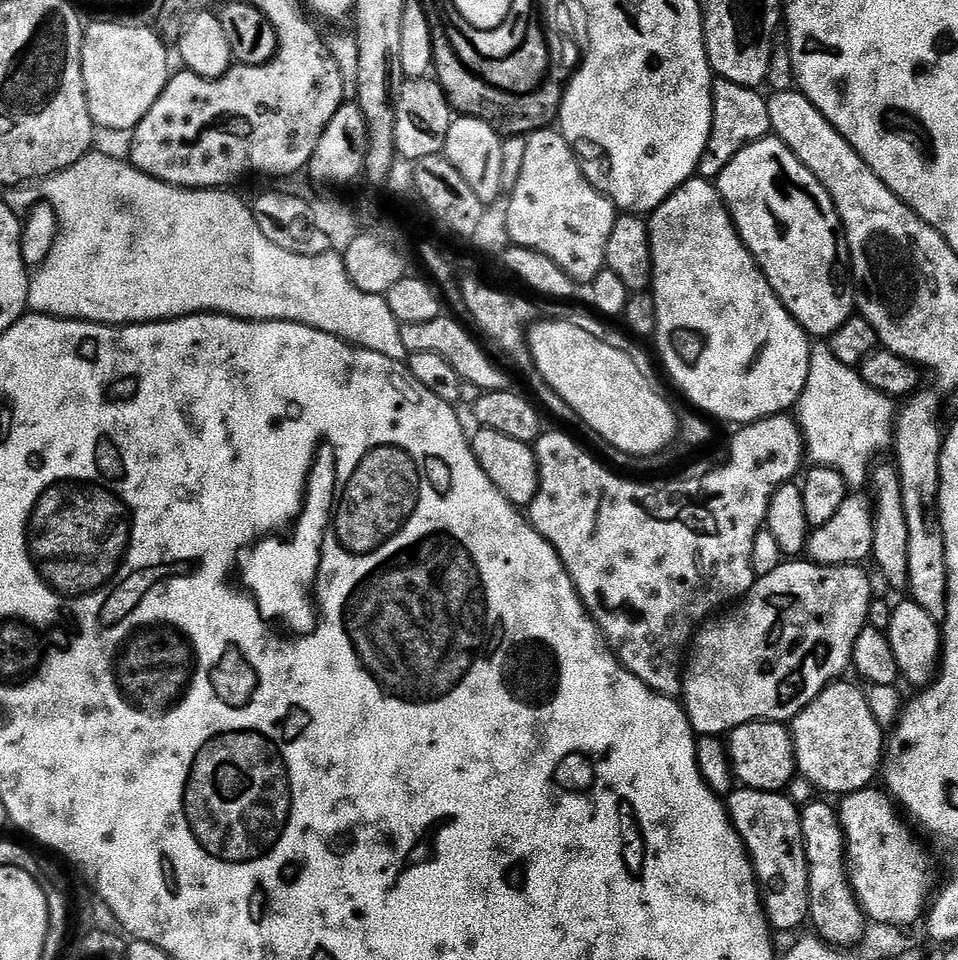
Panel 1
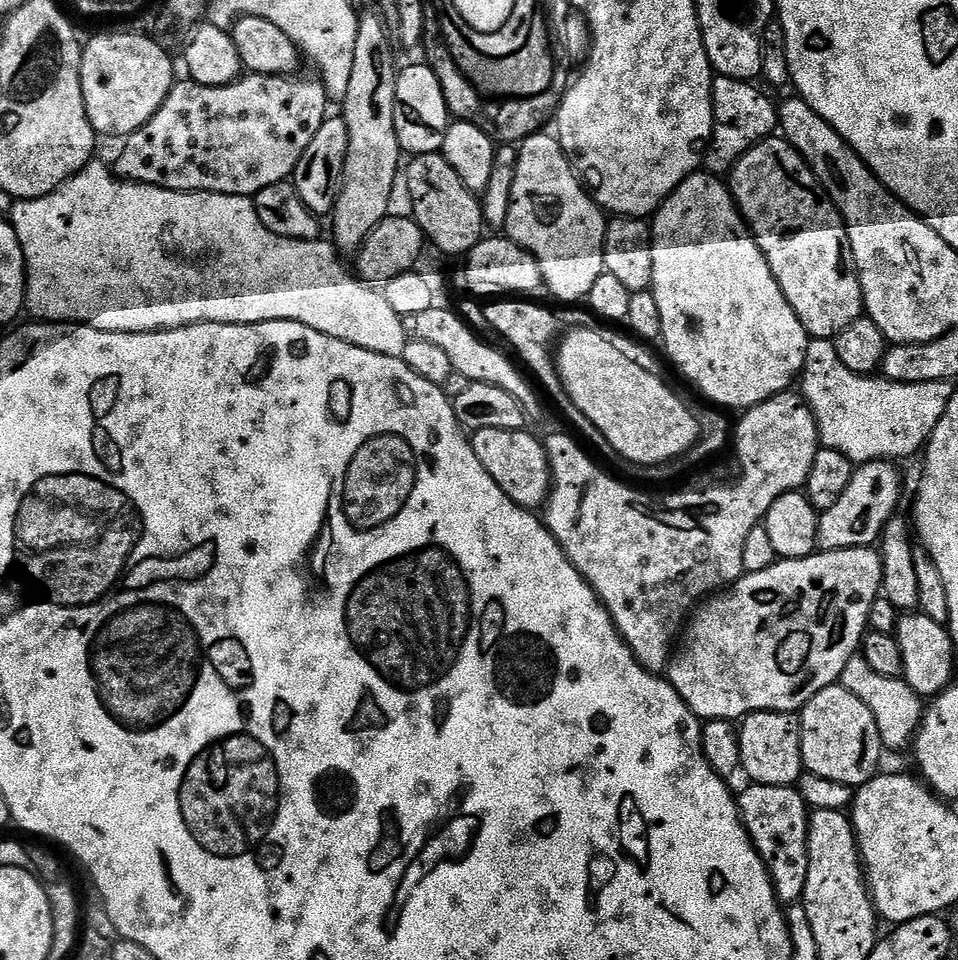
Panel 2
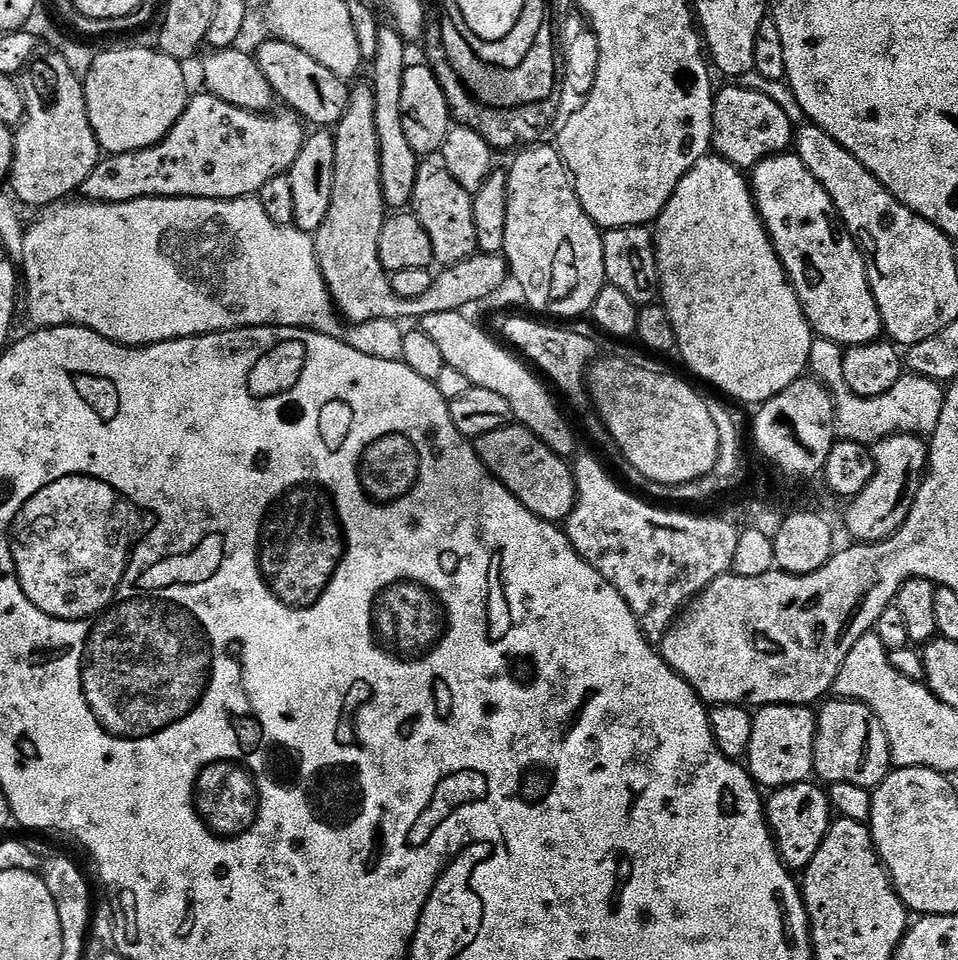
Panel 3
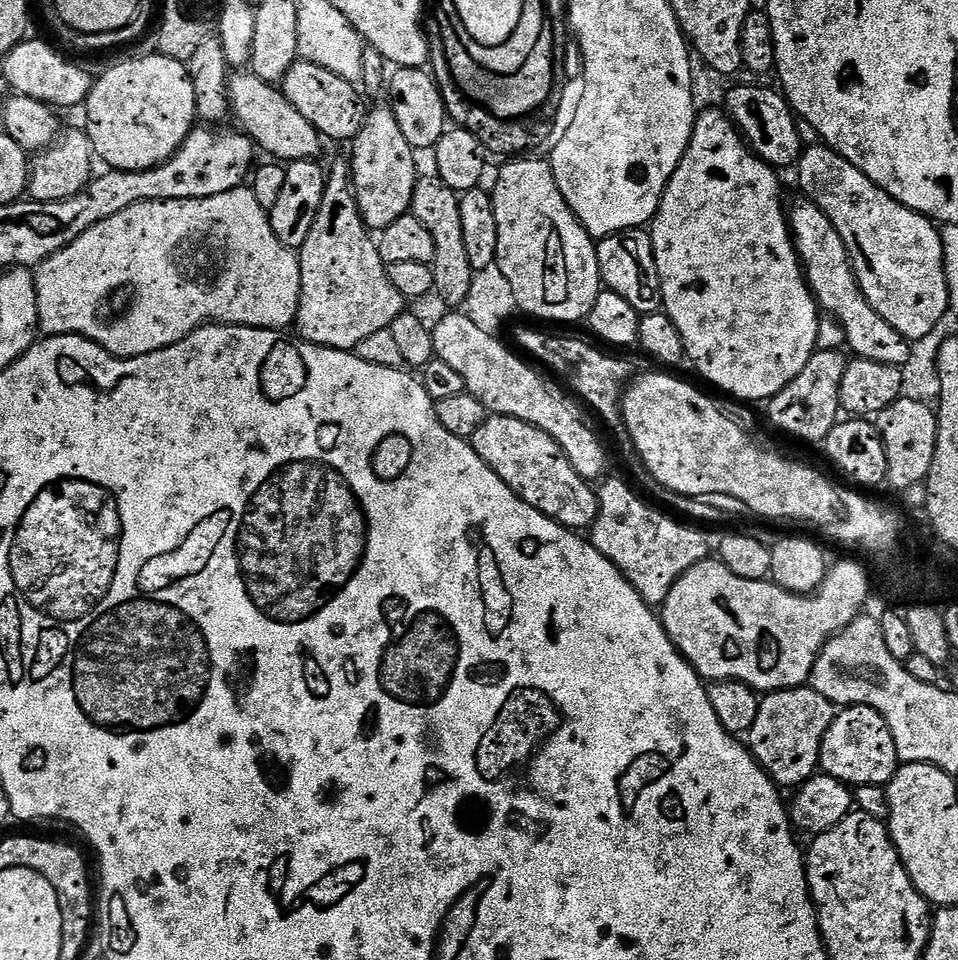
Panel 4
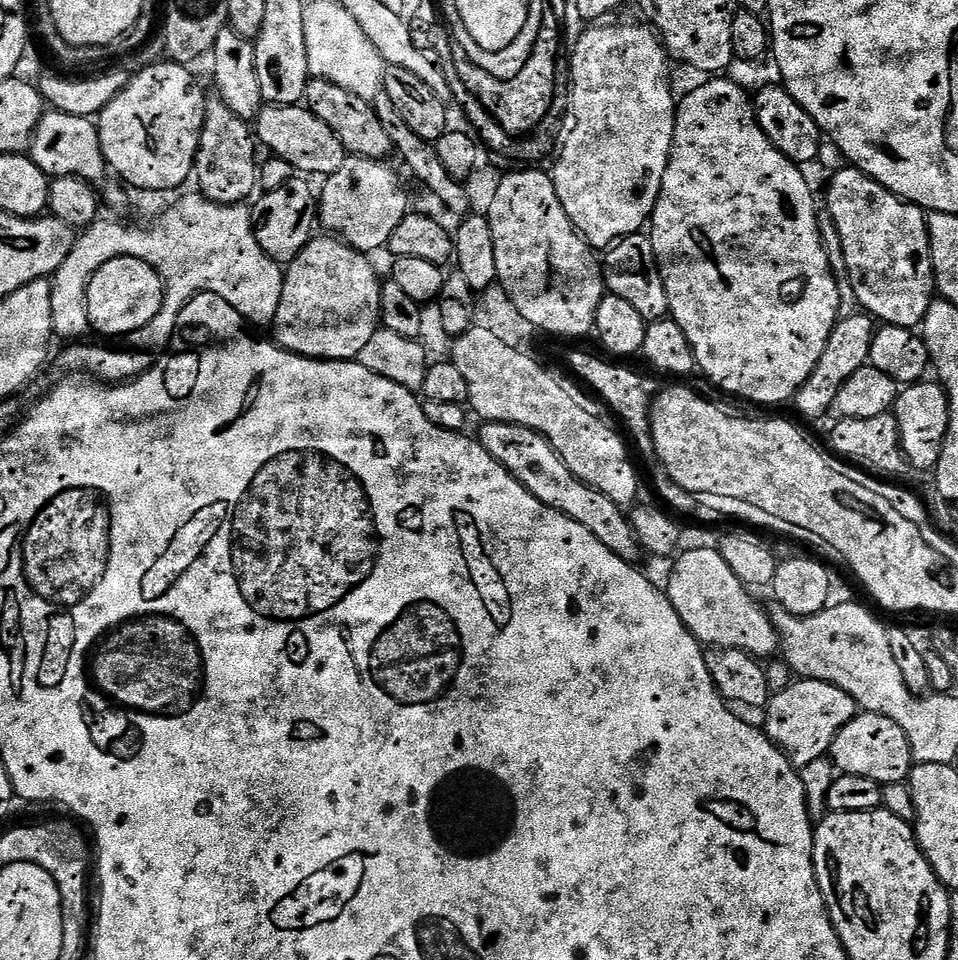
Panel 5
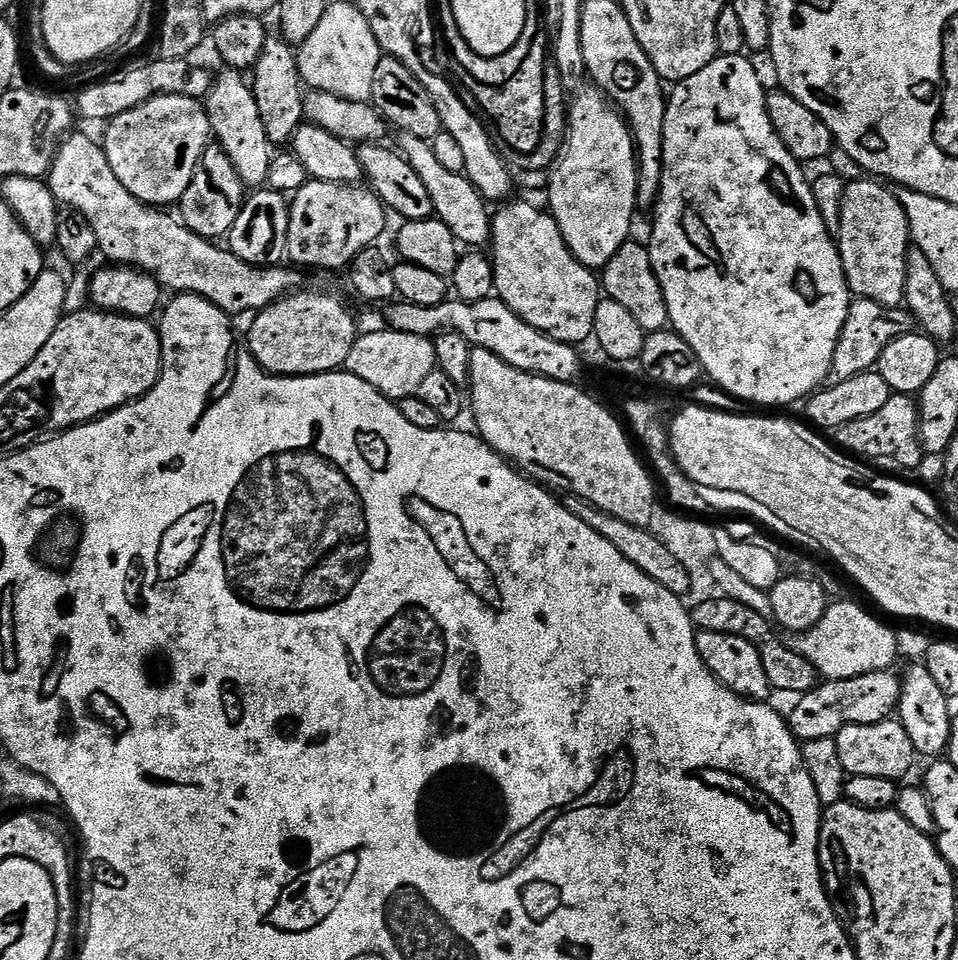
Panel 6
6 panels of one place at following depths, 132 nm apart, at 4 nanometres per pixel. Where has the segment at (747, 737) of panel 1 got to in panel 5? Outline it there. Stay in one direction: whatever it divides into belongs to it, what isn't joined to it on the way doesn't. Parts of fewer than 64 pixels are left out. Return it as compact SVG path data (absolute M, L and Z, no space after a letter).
M800 678L769 699L767 708L762 712L762 731L783 752L793 768L799 770L815 759L827 757L842 726L849 724L857 714L856 700L846 694L846 690L821 680Z

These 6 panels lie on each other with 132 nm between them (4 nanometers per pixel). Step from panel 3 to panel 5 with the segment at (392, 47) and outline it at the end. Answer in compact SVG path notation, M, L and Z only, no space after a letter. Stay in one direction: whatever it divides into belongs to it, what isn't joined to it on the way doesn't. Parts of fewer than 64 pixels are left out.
M349 155L342 162L340 169L323 181L324 189L318 192L318 220L325 224L329 233L335 234L345 244L365 254L373 254L388 243L390 234L398 230L398 222L409 215L408 196L400 185L400 176L380 158Z

